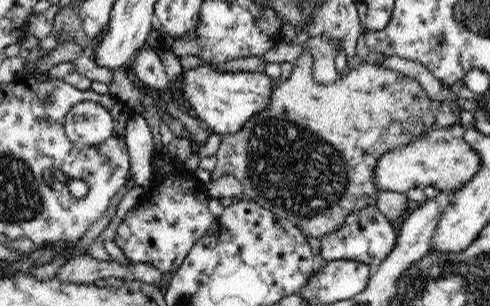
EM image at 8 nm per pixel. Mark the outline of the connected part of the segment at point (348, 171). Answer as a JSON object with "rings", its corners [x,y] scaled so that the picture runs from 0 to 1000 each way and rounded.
{"rings":[[[629,163],[610,180],[606,196],[598,203],[590,252],[582,255],[582,261],[571,255],[571,261],[559,268],[551,343],[541,359],[535,359],[533,369],[518,373],[518,382],[498,405],[492,428],[451,444],[451,477],[447,477],[447,490],[443,490],[439,507],[443,513],[443,542],[431,562],[431,585],[439,592],[447,588],[451,575],[476,575],[492,598],[494,647],[529,667],[529,673],[557,693],[569,712],[592,719],[618,761],[655,784],[655,778],[671,768],[673,758],[688,755],[692,742],[698,742],[698,732],[706,725],[708,706],[716,706],[729,686],[741,686],[749,673],[767,673],[769,627],[778,627],[778,614],[771,614],[771,601],[765,601],[765,588],[771,585],[769,569],[765,569],[765,549],[771,546],[773,523],[790,497],[806,497],[806,484],[839,471],[839,458],[876,444],[884,431],[882,418],[888,412],[888,386],[884,386],[884,359],[876,359],[880,353],[880,320],[867,307],[867,294],[843,255],[818,248],[818,242],[810,242],[810,232],[802,235],[802,229],[794,229],[794,222],[782,219],[782,212],[765,212],[757,203],[727,203],[722,229],[714,242],[698,248],[671,275],[651,275],[651,268],[639,258],[639,209],[639,180]]]}

